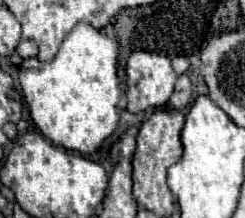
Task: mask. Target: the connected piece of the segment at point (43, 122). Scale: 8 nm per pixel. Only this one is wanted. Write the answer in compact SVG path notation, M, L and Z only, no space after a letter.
M80 22L60 44L52 62L28 58L22 62L18 78L30 116L40 132L54 144L80 154L92 154L118 124L118 100L122 96L116 74L118 42L102 30Z

